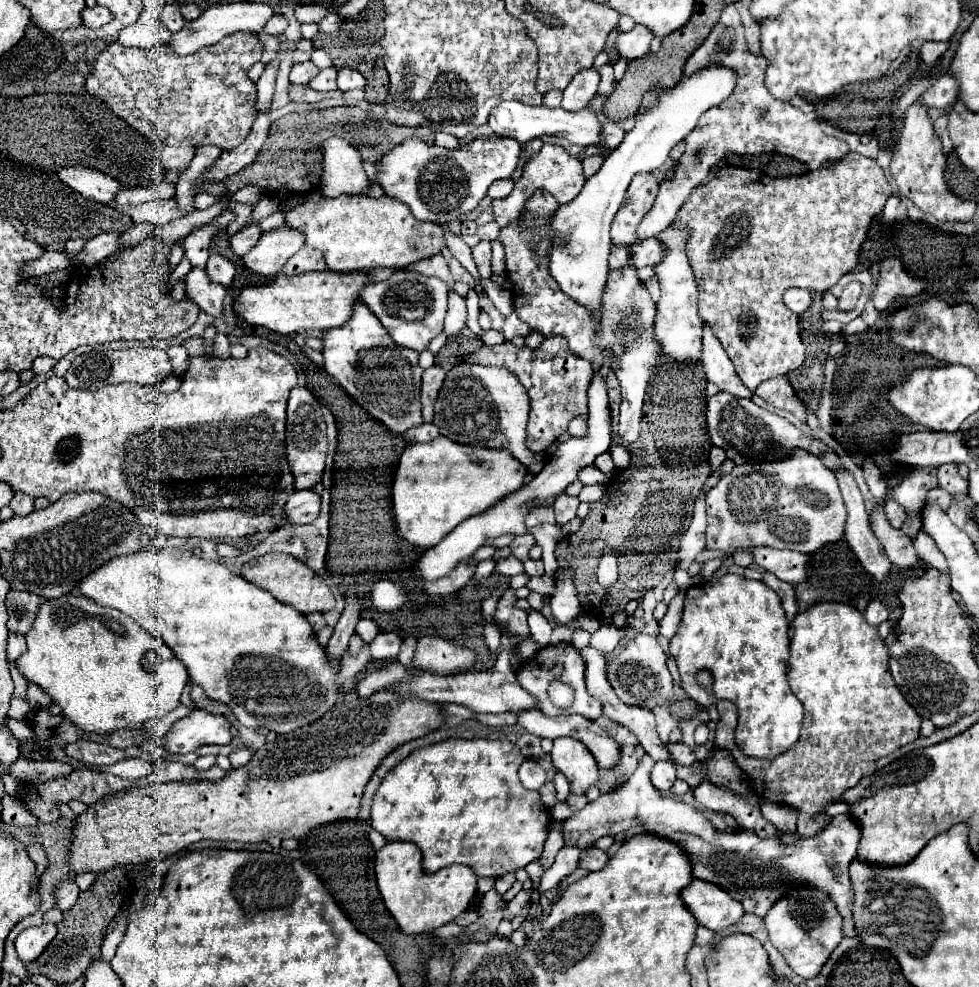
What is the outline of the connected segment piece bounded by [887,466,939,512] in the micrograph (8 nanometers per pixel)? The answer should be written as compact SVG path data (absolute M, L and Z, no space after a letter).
M915 468L899 488L889 490L887 496L893 498L895 502L899 502L907 512L917 512L929 490L937 488L937 470L931 468Z

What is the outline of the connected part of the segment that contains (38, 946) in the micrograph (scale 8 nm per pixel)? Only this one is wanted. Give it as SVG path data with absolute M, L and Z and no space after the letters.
M41 924L41 926L33 926L23 930L17 940L15 940L15 948L19 958L27 964L33 962L35 958L39 958L43 954L43 950L49 946L49 942L55 938L57 934L57 926L55 924Z

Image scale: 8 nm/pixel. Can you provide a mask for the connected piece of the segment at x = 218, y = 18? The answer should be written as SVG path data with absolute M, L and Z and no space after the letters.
M235 2L235 4L211 6L197 20L185 24L183 30L175 32L171 36L171 40L169 40L169 46L171 46L173 54L177 54L177 56L189 56L189 54L197 52L199 48L217 44L227 34L233 34L233 32L239 32L239 30L249 30L249 32L255 32L255 34L261 32L271 14L273 14L273 8L267 6L267 4L261 4L261 2L253 2L253 4L249 4L249 2Z

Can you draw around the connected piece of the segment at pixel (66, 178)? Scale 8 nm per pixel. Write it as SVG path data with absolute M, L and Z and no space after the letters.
M67 166L59 172L59 176L63 176L63 182L75 192L101 204L111 204L119 192L119 182L115 178L93 168Z

